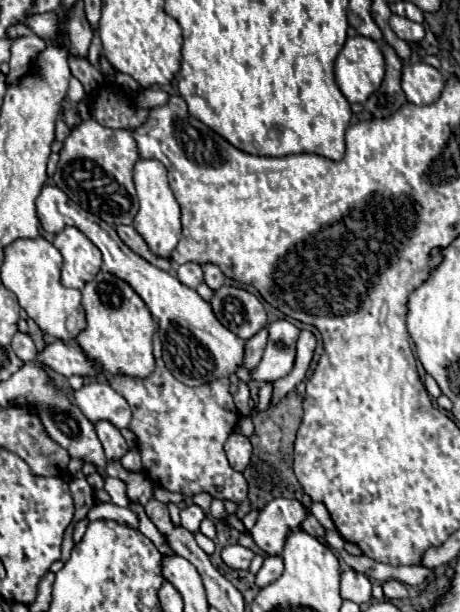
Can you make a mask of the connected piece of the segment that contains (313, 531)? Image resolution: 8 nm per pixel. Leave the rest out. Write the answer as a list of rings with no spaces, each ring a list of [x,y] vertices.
[[[311,513],[311,515],[307,515],[307,519],[301,523],[301,527],[303,527],[309,535],[313,535],[313,537],[317,537],[317,539],[323,539],[325,529],[321,527],[321,523],[315,519],[315,515],[313,515],[313,513]]]

